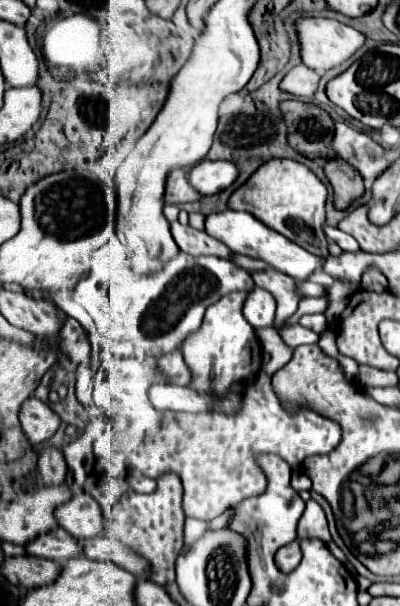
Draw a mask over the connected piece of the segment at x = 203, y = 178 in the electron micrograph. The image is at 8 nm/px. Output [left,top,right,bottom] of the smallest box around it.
[189,161,235,195]

